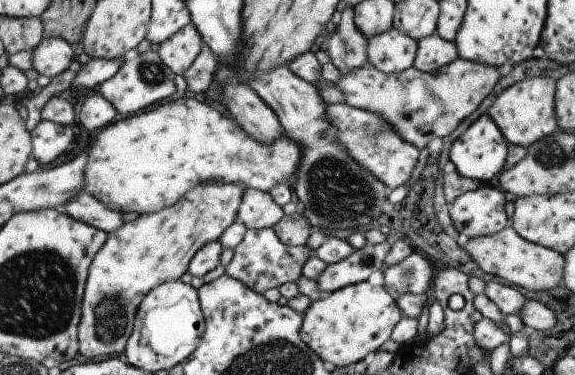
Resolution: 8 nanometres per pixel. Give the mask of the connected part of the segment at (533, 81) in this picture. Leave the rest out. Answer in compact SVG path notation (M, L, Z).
M529 77L501 91L493 99L486 114L491 117L508 144L527 148L535 141L558 131L554 111L554 92L555 80L551 77Z

